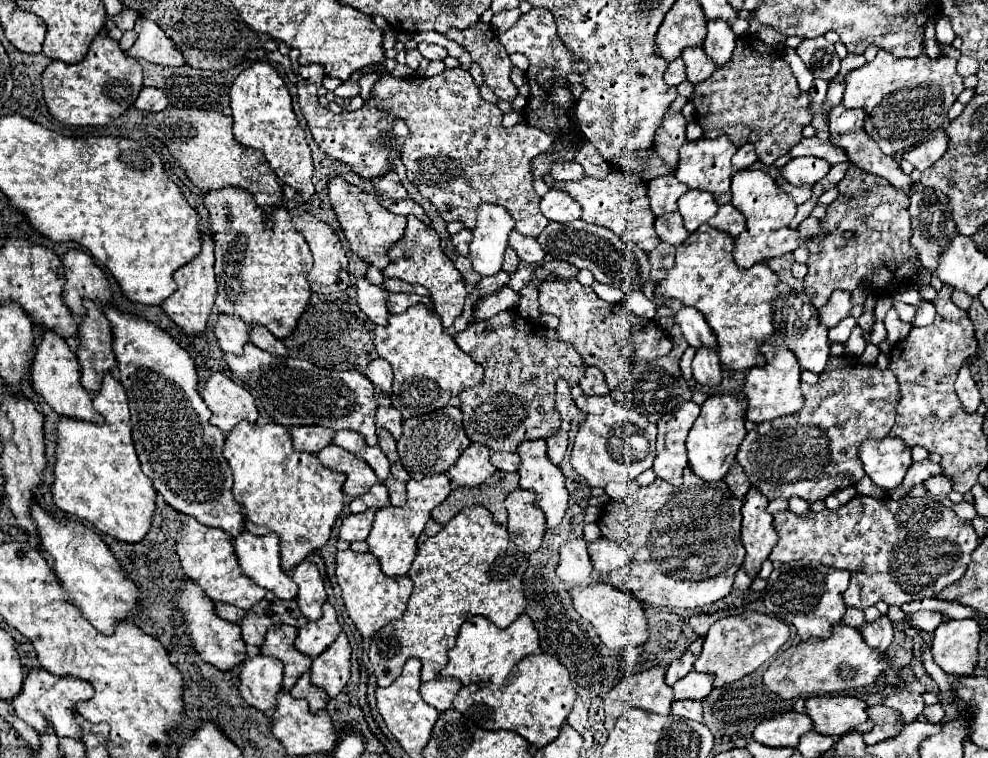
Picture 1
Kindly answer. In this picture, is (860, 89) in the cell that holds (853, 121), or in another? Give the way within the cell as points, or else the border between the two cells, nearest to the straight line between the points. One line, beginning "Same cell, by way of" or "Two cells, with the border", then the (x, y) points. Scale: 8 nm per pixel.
Two cells, with the border (842, 104), (847, 109), (856, 109), (857, 107), (863, 109), (865, 112), (864, 128), (867, 135), (875, 141), (883, 153), (893, 156)

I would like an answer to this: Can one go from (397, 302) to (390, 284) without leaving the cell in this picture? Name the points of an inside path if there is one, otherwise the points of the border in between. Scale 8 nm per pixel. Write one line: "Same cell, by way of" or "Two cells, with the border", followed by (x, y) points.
Two cells, with the border (388, 292), (414, 293), (417, 295), (430, 297)

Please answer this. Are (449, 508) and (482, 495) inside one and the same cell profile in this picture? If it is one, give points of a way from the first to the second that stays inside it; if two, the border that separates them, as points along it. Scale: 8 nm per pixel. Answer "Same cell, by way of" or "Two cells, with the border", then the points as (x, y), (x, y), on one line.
Same cell, by way of (465, 499)

